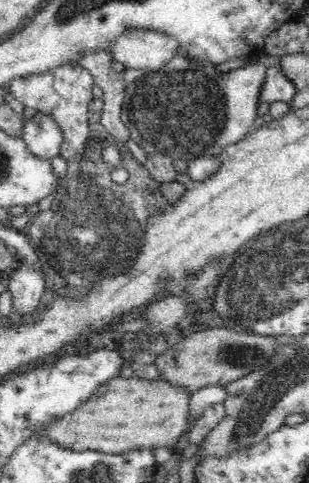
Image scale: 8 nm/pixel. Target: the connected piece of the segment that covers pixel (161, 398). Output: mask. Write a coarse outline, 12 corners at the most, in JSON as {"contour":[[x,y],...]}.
{"contour":[[116,375],[40,432],[62,448],[174,447],[191,394]]}

